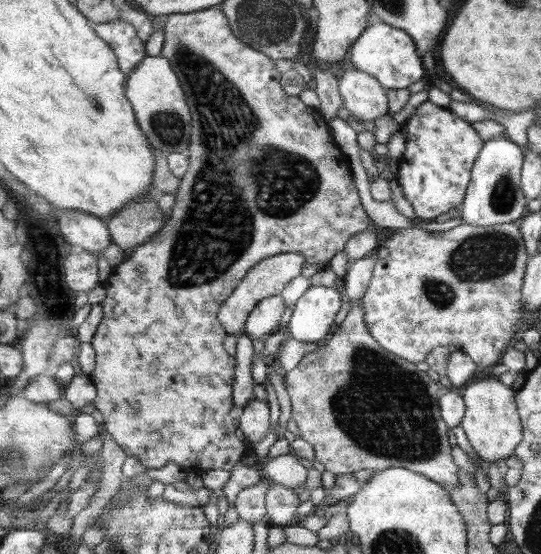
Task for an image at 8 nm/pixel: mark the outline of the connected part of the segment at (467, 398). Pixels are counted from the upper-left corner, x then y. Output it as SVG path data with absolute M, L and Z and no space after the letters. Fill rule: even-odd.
M486 371L480 372L462 389L466 411L460 425L481 460L491 462L513 455L522 439L522 424L512 387L507 387Z

